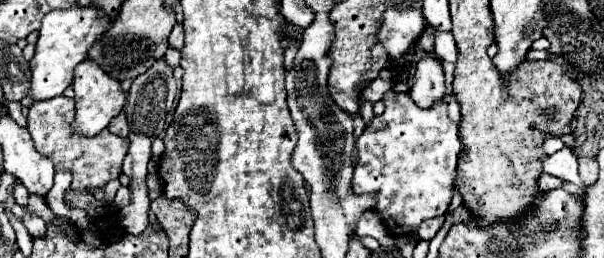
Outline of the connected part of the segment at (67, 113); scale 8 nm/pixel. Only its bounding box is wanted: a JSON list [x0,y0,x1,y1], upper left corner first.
[27,96,130,190]

